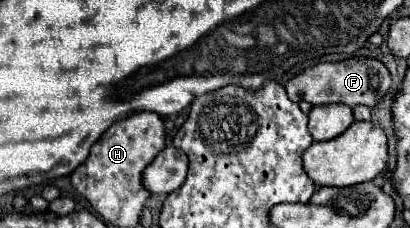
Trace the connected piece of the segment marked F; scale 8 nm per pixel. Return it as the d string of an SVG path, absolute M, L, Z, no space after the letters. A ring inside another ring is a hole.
M352 57L338 63L318 63L300 75L292 77L286 83L286 93L292 101L308 101L310 105L330 105L330 103L344 103L344 105L366 105L374 107L380 99L388 93L392 83L390 71L376 59L366 57Z

